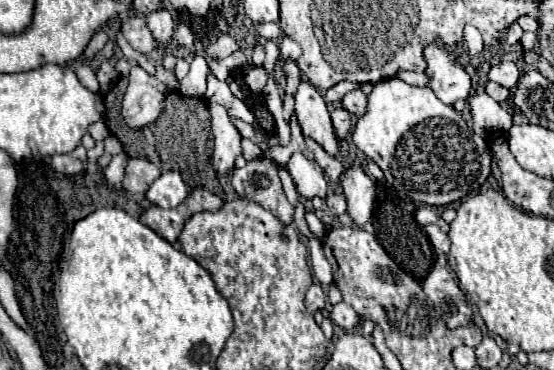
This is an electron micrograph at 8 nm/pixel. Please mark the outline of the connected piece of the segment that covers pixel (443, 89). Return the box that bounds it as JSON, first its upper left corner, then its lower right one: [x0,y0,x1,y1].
[423,43,473,105]

